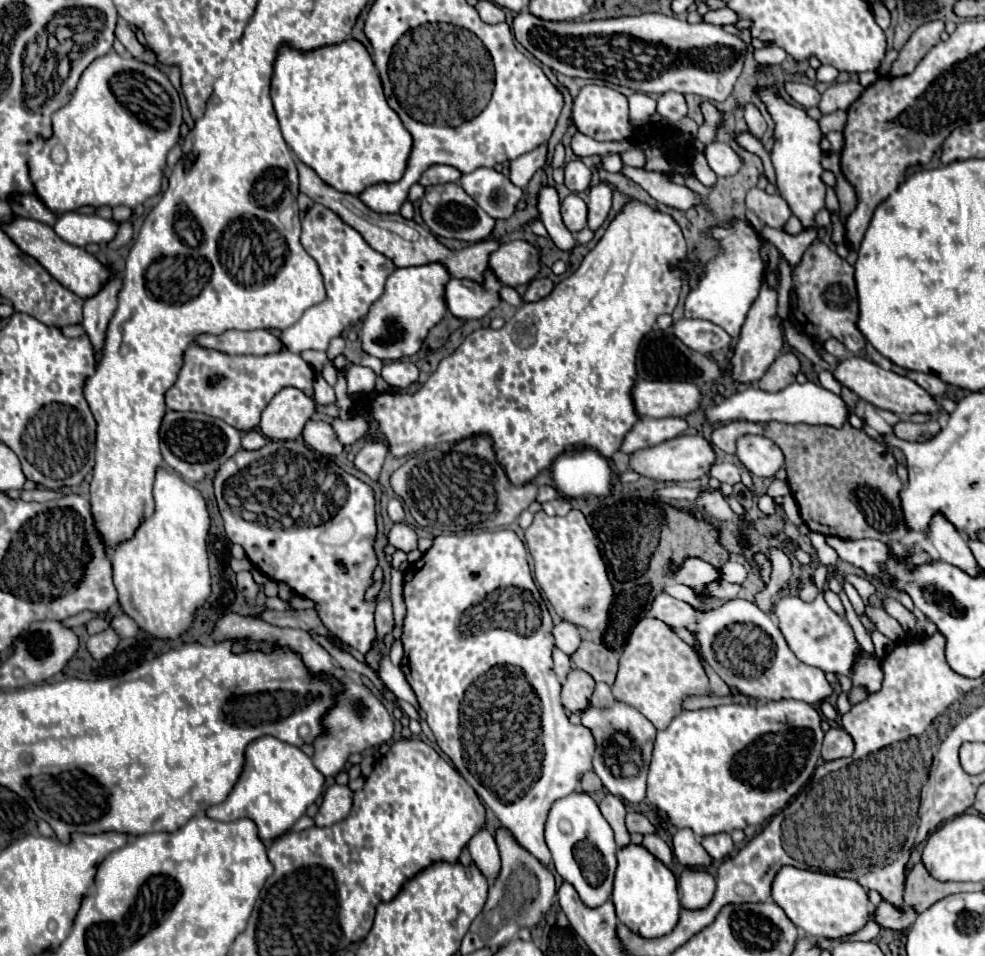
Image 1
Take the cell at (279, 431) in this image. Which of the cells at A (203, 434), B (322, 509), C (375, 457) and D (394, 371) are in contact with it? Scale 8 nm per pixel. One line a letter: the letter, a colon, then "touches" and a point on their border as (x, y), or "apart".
A: apart
B: touches (284, 439)
C: apart
D: apart

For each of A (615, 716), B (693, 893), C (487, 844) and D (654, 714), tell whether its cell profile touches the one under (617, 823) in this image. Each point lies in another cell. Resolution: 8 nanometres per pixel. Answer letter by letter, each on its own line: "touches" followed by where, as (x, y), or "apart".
A: touches (617, 796)
B: apart
C: apart
D: apart

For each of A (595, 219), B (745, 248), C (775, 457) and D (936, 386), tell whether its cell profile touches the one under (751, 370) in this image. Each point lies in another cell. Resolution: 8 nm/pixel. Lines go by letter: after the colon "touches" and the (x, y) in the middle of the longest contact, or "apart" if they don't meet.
A: apart
B: touches (750, 307)
C: apart
D: apart

